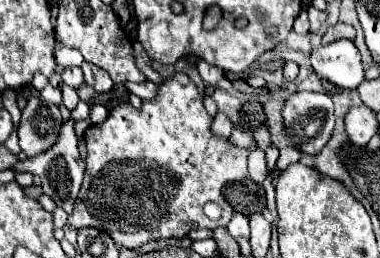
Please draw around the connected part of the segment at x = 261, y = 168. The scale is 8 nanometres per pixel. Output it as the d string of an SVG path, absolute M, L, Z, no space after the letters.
M253 150L249 154L249 178L257 184L263 184L267 178L267 162L265 162L265 152L263 150Z

